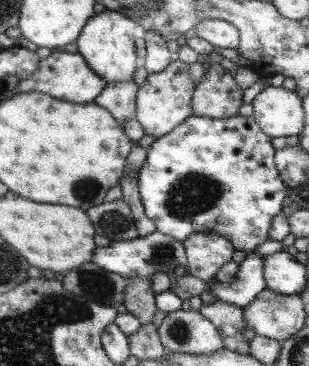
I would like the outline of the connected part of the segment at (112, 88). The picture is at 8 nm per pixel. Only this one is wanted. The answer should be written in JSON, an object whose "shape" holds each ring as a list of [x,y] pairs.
{"shape":[[[132,80],[109,82],[100,91],[94,103],[109,111],[122,126],[122,120],[133,118],[137,87]]]}

